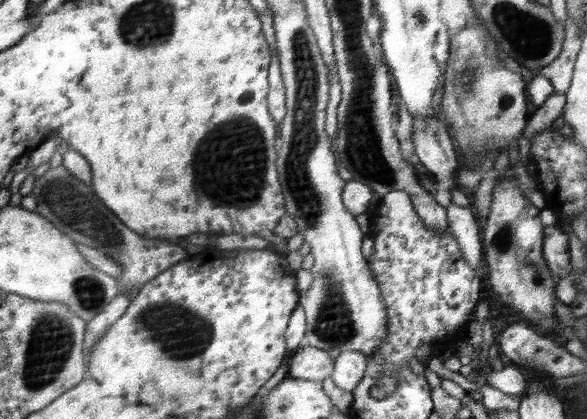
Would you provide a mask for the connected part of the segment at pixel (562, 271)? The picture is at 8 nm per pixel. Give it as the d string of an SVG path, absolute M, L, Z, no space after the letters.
M548 225L544 243L544 256L555 278L566 278L570 265L569 236L556 225Z

